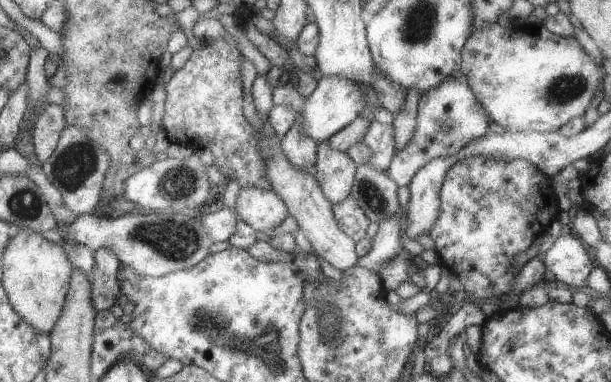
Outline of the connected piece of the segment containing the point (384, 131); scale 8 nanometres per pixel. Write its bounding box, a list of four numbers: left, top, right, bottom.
[363,119,395,172]

